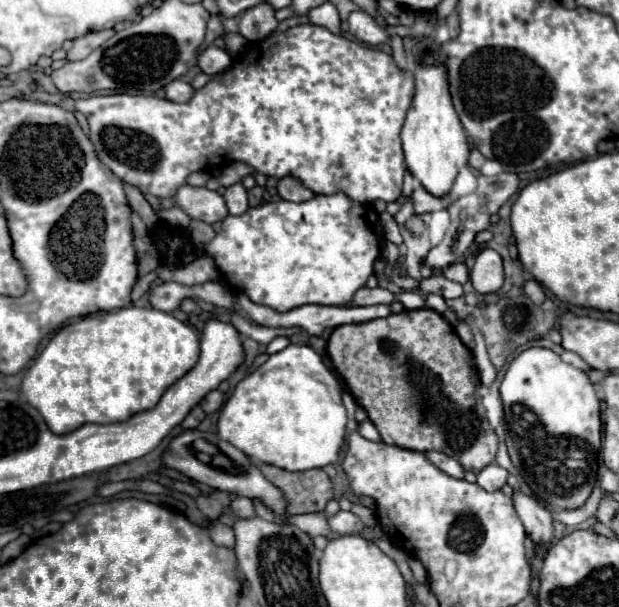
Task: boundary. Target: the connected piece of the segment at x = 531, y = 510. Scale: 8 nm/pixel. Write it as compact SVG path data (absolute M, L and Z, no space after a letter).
M516 489L512 499L514 499L514 509L534 545L550 543L554 539L554 527L552 527L552 515L546 509L546 505L536 497L526 495L522 489Z

